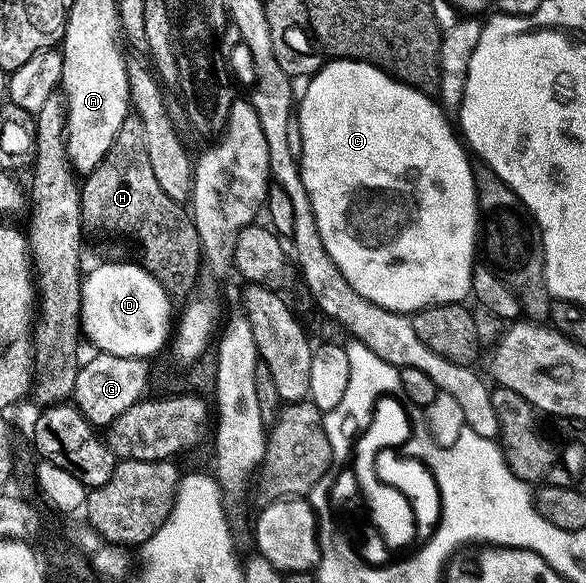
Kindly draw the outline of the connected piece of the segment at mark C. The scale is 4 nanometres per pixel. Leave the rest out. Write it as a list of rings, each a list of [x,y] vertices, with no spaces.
[[[339,60],[334,65],[331,74],[336,82],[335,95],[319,94],[315,98],[315,103],[300,101],[297,106],[301,140],[304,141],[301,165],[305,192],[309,192],[309,200],[313,204],[313,216],[317,220],[321,240],[325,240],[325,248],[329,256],[333,256],[333,264],[337,264],[337,268],[345,272],[345,280],[349,280],[349,284],[353,284],[353,288],[357,288],[357,292],[361,292],[365,300],[373,300],[373,304],[389,312],[414,316],[419,313],[420,304],[454,306],[467,300],[463,298],[470,299],[473,291],[469,272],[476,269],[475,250],[477,254],[477,243],[481,238],[479,193],[475,187],[477,170],[476,167],[471,167],[472,155],[465,149],[452,119],[444,113],[443,107],[434,97],[422,94],[420,90],[414,90],[411,86],[406,86],[404,82],[392,78],[390,74],[378,70],[377,67],[367,62]]]

